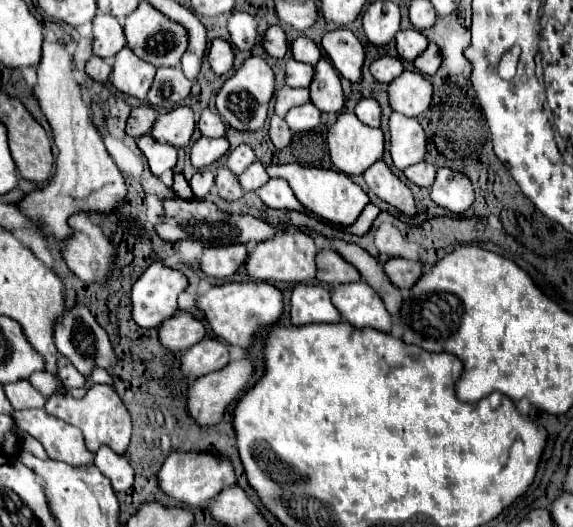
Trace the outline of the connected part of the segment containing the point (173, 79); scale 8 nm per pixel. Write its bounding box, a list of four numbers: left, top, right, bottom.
[148,68,192,110]

